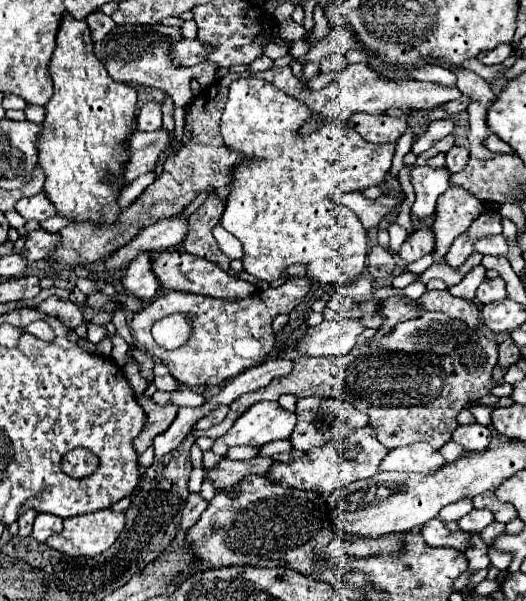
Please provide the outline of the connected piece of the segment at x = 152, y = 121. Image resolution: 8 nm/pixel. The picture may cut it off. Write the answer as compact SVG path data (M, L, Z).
M146 102L136 118L138 130L160 130L162 126L162 104L160 102Z

